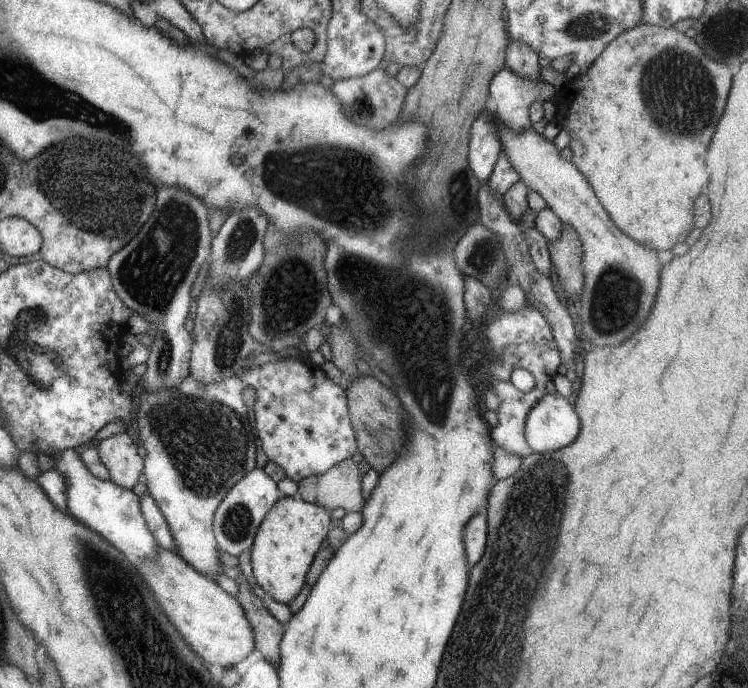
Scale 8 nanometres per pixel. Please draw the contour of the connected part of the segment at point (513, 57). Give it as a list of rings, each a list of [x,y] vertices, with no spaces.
[[[509,41],[506,49],[506,67],[528,80],[543,80],[540,76],[540,56],[526,44]]]

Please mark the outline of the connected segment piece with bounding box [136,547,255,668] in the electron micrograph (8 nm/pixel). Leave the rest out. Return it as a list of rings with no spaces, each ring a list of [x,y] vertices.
[[[160,547],[160,552],[154,560],[142,560],[140,566],[136,566],[140,576],[147,580],[148,588],[154,595],[160,608],[164,609],[164,614],[168,620],[180,630],[184,636],[186,644],[195,650],[209,666],[220,664],[224,668],[236,666],[238,662],[244,660],[248,654],[255,651],[254,648],[254,628],[244,612],[244,608],[237,598],[230,596],[215,580],[200,574],[193,566],[190,566],[177,552],[170,552]]]

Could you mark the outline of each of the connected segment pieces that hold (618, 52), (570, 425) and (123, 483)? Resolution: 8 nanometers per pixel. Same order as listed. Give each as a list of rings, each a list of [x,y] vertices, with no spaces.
[[[643,23],[617,36],[582,76],[567,80],[565,83],[562,94],[564,94],[566,104],[560,104],[560,112],[564,112],[564,120],[560,120],[560,124],[563,124],[562,129],[566,130],[571,136],[569,145],[573,151],[572,164],[582,172],[588,184],[592,186],[596,196],[600,198],[602,206],[606,208],[606,212],[614,220],[614,224],[624,234],[636,240],[637,243],[644,244],[646,248],[652,248],[656,252],[670,250],[678,242],[684,242],[688,232],[692,230],[692,210],[694,210],[692,206],[694,206],[694,200],[700,196],[700,192],[704,190],[704,186],[708,182],[708,172],[704,168],[708,144],[710,144],[714,128],[716,128],[716,124],[718,124],[718,120],[724,112],[724,104],[726,104],[726,98],[728,98],[730,84],[732,84],[732,72],[728,70],[728,66],[724,66],[724,64],[720,66],[718,62],[708,58],[693,38],[689,38],[674,27],[664,28]]]
[[[546,392],[532,404],[524,428],[532,452],[554,452],[578,436],[580,420],[574,408],[568,398],[558,392]]]
[[[125,432],[114,434],[108,438],[101,440],[98,446],[98,454],[110,472],[110,480],[114,484],[118,484],[122,488],[132,490],[143,474],[144,461],[138,455],[137,446],[132,441],[132,438]]]

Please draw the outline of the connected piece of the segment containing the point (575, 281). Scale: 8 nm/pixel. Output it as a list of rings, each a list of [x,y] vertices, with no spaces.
[[[564,223],[562,236],[556,242],[550,242],[548,250],[554,266],[557,268],[558,279],[569,297],[569,303],[578,299],[584,286],[584,248],[577,230]]]

